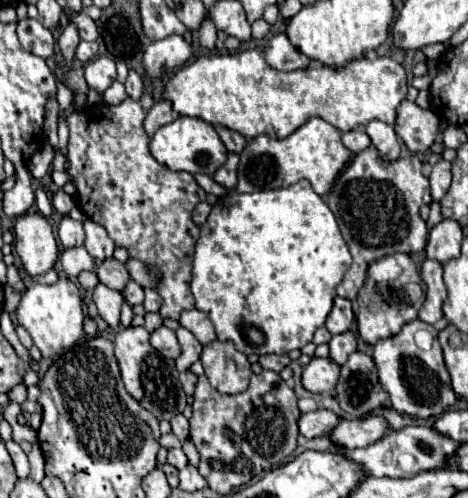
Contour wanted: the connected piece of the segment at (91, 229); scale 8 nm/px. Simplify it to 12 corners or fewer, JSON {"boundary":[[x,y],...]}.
{"boundary":[[84,221],[84,247],[94,259],[112,257],[114,243],[104,227]]}

